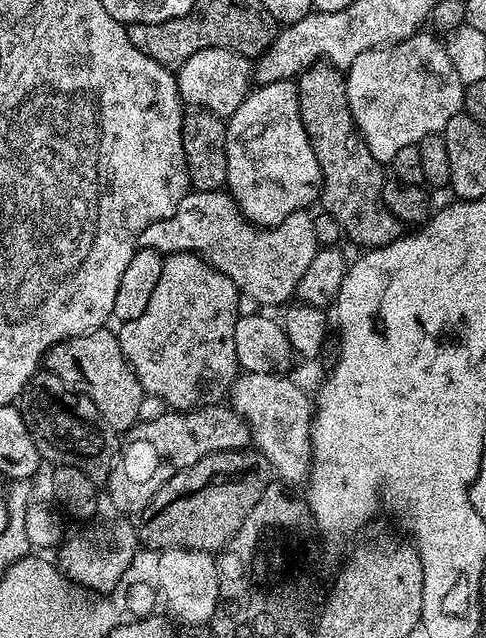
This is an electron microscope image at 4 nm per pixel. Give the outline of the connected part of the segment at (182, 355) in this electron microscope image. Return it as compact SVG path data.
M181 251L164 256L159 281L151 292L151 301L139 317L130 319L116 328L119 349L129 360L131 369L146 396L154 395L166 403L166 408L185 413L202 405L217 405L230 394L233 381L239 374L235 357L235 321L239 292L236 285L222 271L216 271L192 251Z

